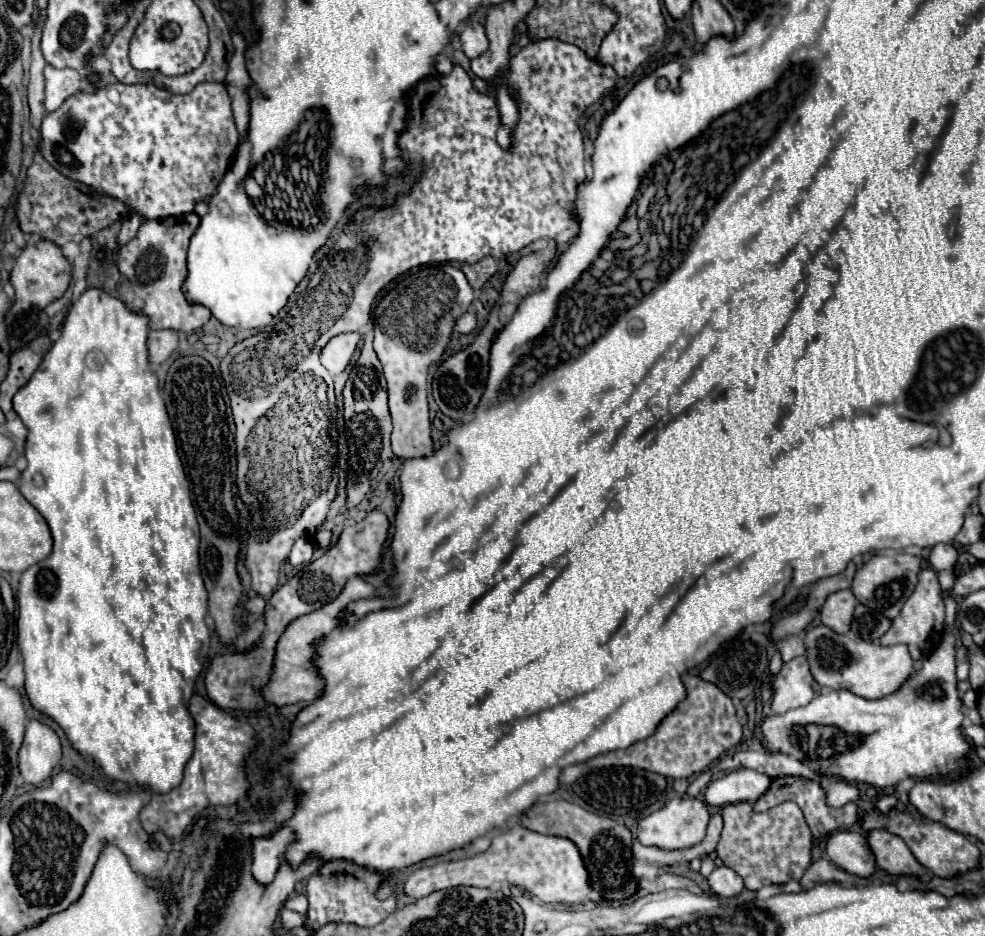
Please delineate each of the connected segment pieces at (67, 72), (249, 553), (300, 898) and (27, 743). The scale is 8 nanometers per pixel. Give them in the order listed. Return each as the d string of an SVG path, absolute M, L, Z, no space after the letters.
M46 65L46 111L56 111L70 95L78 93L82 87L82 73L76 69L56 69Z
M542 39L530 43L512 57L506 81L514 87L520 105L520 121L510 151L504 151L496 143L500 113L494 97L478 93L462 67L454 67L450 75L438 75L416 84L407 94L410 98L408 125L400 135L398 145L404 151L422 153L426 175L414 185L412 193L402 195L392 209L364 209L356 213L346 225L344 235L330 249L330 261L320 267L308 289L288 311L286 319L272 331L236 343L222 359L220 373L228 389L236 425L236 489L252 519L244 561L250 573L252 591L262 597L270 597L278 587L280 565L288 559L294 541L316 533L326 521L330 505L338 495L340 477L334 469L338 451L334 447L334 437L338 433L334 427L338 419L338 401L332 375L324 373L320 363L320 349L340 333L362 333L370 323L370 311L378 293L390 281L411 269L450 261L476 263L486 255L500 259L542 237L568 243L580 231L574 203L578 185L586 181L586 157L578 119L588 105L612 91L618 75L612 67L588 59L586 53L572 43Z
M294 895L290 897L286 903L284 903L286 909L300 909L300 913L306 913L306 907L308 907L308 899L306 895Z
M30 721L26 725L24 743L18 753L20 775L26 783L38 785L46 781L62 757L62 747L58 735L40 721Z

